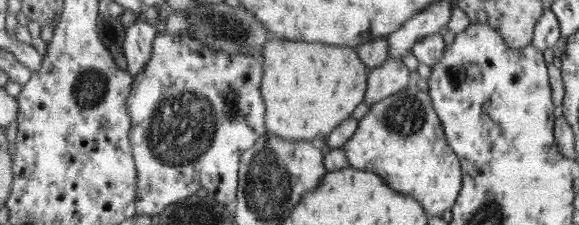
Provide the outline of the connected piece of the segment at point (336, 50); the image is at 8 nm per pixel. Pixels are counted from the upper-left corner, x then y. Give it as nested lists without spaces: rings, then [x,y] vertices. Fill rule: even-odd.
[[[274,39],[265,45],[262,56],[264,77],[261,90],[268,107],[265,122],[271,134],[295,142],[317,141],[330,135],[343,121],[352,117],[354,110],[365,101],[370,69],[355,48],[322,42],[275,42]]]

